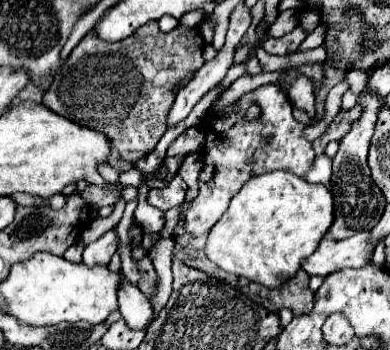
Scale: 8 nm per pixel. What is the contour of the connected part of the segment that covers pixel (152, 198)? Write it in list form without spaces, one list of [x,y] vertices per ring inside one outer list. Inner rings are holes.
[[[176,174],[168,186],[164,188],[150,188],[148,192],[148,202],[152,206],[156,206],[158,210],[168,210],[168,208],[174,208],[174,206],[180,206],[182,204],[182,198],[184,198],[184,192],[186,192],[186,184],[184,180]]]

